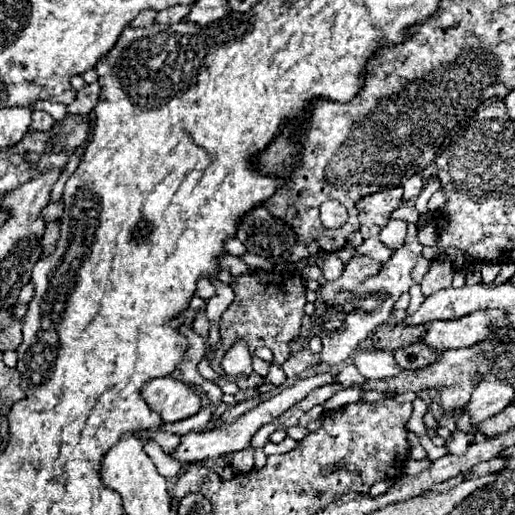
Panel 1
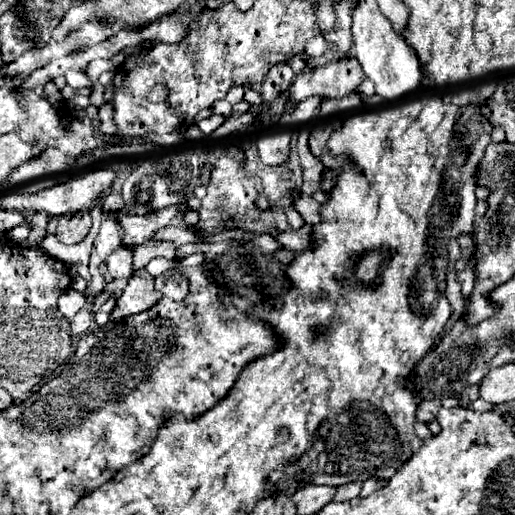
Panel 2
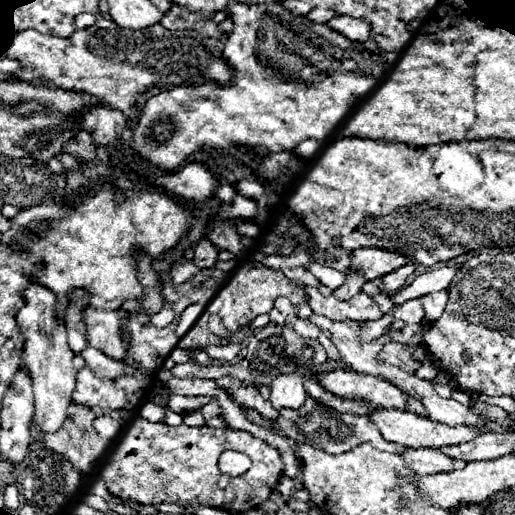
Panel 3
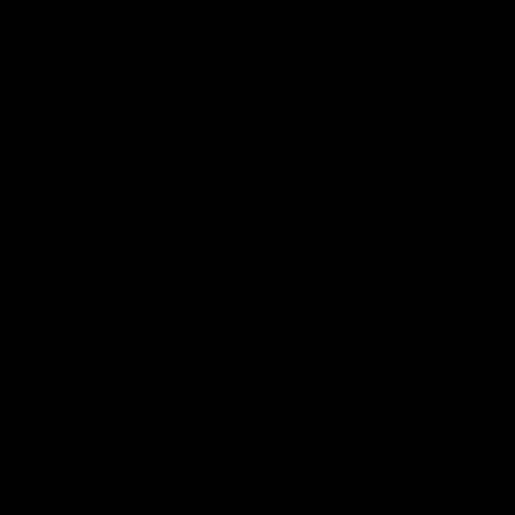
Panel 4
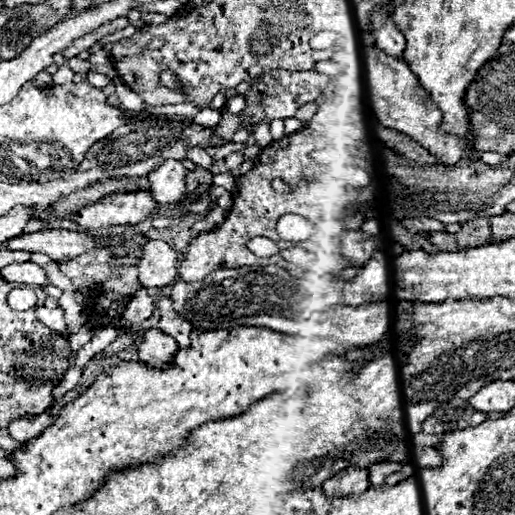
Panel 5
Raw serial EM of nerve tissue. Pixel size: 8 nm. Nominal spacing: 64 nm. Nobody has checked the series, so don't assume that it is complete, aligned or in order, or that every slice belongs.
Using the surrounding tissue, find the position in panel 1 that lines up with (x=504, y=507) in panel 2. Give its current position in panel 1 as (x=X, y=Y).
(x=7, y=4)

